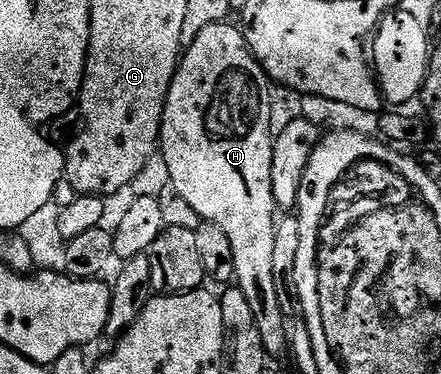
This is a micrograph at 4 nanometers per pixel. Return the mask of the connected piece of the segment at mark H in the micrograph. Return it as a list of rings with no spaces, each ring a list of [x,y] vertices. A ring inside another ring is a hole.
[[[231,21],[215,22],[202,32],[198,32],[195,40],[187,43],[183,51],[180,65],[176,67],[176,75],[168,89],[168,99],[164,105],[164,119],[160,122],[160,141],[158,150],[166,160],[169,168],[169,180],[171,189],[176,190],[176,194],[197,214],[197,219],[213,222],[230,236],[230,244],[234,248],[234,275],[235,285],[242,292],[246,292],[246,300],[250,303],[250,309],[254,312],[254,320],[258,323],[258,332],[262,332],[262,344],[266,348],[269,356],[276,354],[288,354],[290,350],[290,326],[286,324],[286,316],[278,304],[278,288],[274,284],[274,236],[276,235],[276,224],[278,221],[278,211],[274,192],[272,191],[272,181],[270,180],[270,168],[272,167],[272,144],[274,141],[274,129],[272,130],[272,89],[273,83],[270,81],[268,73],[264,71],[260,61],[253,56],[252,49],[248,46],[248,41],[244,39],[244,30],[239,25],[231,26]]]

